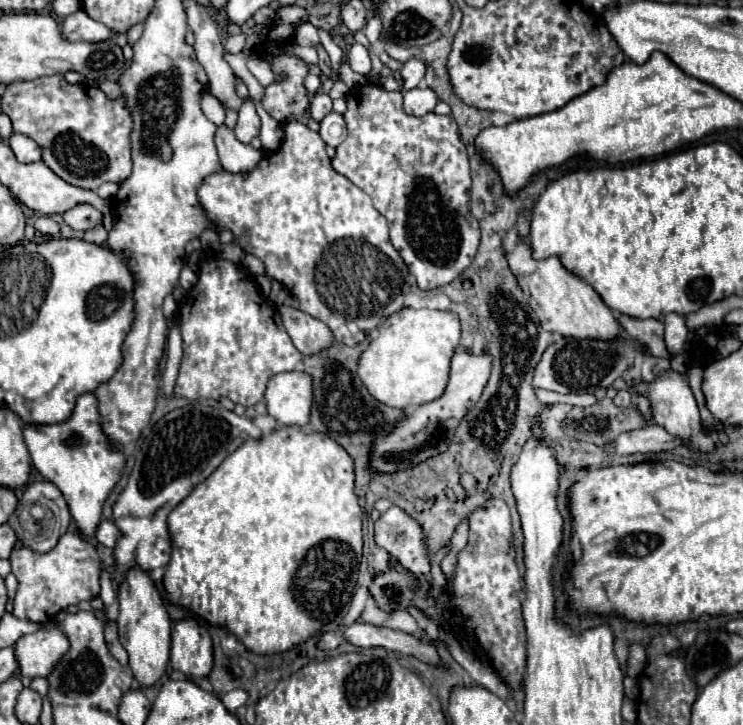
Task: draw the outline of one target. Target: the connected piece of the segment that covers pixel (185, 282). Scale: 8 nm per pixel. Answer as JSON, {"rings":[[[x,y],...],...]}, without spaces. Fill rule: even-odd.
{"rings":[[[185,265],[185,267],[183,267],[179,283],[181,283],[181,287],[183,287],[185,291],[189,291],[189,289],[197,283],[197,273],[195,273],[195,267],[193,267],[193,265]]]}

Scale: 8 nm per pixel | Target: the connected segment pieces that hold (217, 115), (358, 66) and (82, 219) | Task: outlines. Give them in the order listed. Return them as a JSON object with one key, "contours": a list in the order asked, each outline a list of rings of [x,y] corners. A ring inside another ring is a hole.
{"contours":[[[[215,99],[205,101],[205,103],[203,103],[203,111],[205,111],[205,115],[207,115],[215,125],[223,125],[223,123],[225,123],[225,109],[221,107],[219,101],[215,101]]],[[[353,43],[353,47],[347,53],[347,63],[353,71],[357,71],[361,75],[367,75],[371,71],[371,59],[369,59],[367,47],[361,45],[361,43]]],[[[77,205],[69,211],[65,211],[61,217],[75,231],[87,231],[87,229],[93,229],[95,225],[101,223],[103,213],[97,211],[95,207],[89,207],[89,205]]]]}

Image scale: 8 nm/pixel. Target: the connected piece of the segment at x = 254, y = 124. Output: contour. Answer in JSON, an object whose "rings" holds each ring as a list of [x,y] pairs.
{"rings":[[[243,99],[243,105],[239,107],[239,121],[235,125],[235,137],[243,143],[249,143],[253,137],[259,135],[261,119],[255,111],[255,105],[251,99]]]}

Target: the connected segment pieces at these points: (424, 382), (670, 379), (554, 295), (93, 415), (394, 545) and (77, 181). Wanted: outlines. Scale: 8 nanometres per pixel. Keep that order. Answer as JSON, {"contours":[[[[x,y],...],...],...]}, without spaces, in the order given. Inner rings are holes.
{"contours":[[[[403,307],[379,325],[377,337],[361,355],[357,373],[367,391],[389,407],[407,409],[425,405],[443,395],[449,381],[449,361],[459,337],[461,325],[457,313]]],[[[673,369],[661,371],[653,381],[637,381],[633,389],[649,399],[651,413],[657,425],[663,425],[671,435],[677,435],[687,441],[689,447],[701,449],[701,451],[711,451],[715,447],[715,441],[703,433],[701,429],[701,419],[699,419],[699,407],[695,403],[695,397],[691,393],[691,387],[687,383],[685,373],[677,373]]],[[[517,239],[511,251],[505,249],[505,257],[513,275],[519,281],[519,287],[525,293],[529,307],[535,311],[545,331],[577,339],[613,339],[621,335],[615,313],[603,303],[603,299],[587,281],[569,273],[559,257],[547,257],[537,261],[531,255],[531,245],[521,239]]],[[[85,393],[77,397],[71,417],[63,423],[25,425],[23,437],[31,453],[33,467],[61,489],[79,531],[87,537],[93,535],[101,521],[101,507],[125,467],[123,453],[111,447],[101,431],[95,395]]],[[[391,507],[381,515],[381,519],[375,523],[375,541],[387,553],[397,557],[405,569],[413,571],[415,575],[423,573],[429,579],[429,549],[425,543],[425,535],[421,531],[421,525],[405,511],[401,511],[401,507]]],[[[63,75],[39,77],[35,81],[15,81],[7,85],[5,95],[1,97],[3,113],[13,121],[13,131],[31,137],[43,149],[43,163],[51,167],[61,179],[71,185],[95,191],[101,183],[113,181],[121,183],[131,175],[131,115],[125,107],[125,99],[119,97],[115,101],[107,99],[105,93],[97,87],[85,85],[69,85]]]]}

